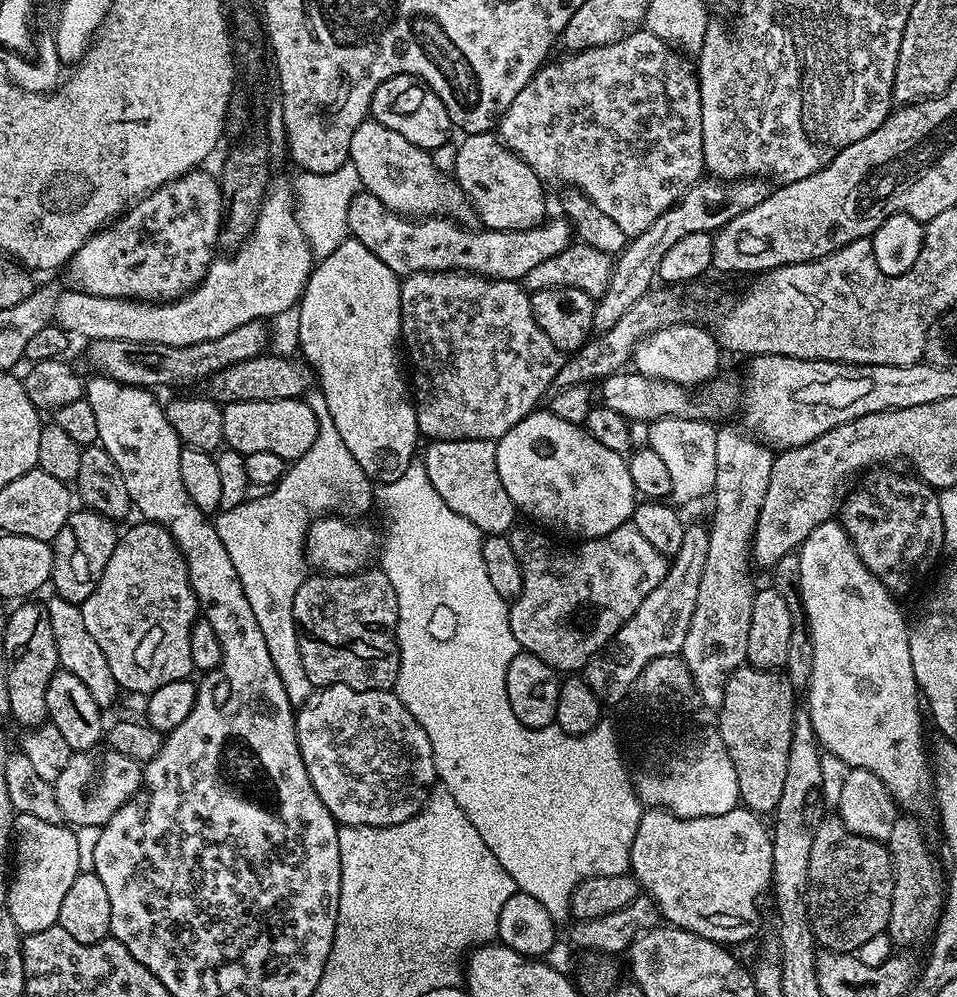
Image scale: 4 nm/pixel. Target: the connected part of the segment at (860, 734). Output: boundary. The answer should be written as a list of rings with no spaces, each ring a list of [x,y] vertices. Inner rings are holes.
[[[835,519],[814,526],[800,545],[798,555],[802,566],[800,593],[814,646],[814,670],[808,679],[806,707],[816,739],[827,755],[842,758],[849,768],[878,774],[905,813],[924,818],[934,808],[934,768],[929,753],[924,753],[926,716],[910,662],[909,621],[904,621],[904,612],[896,605],[897,597],[870,574],[843,524]]]

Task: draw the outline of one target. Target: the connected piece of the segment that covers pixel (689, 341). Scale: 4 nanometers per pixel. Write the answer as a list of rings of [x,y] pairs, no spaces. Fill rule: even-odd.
[[[696,322],[671,324],[642,337],[632,351],[631,363],[635,371],[659,380],[669,380],[685,386],[700,383],[703,385],[717,375],[716,367],[720,364],[720,352],[722,353],[722,348],[717,337],[713,333],[711,336],[706,329],[699,328]]]

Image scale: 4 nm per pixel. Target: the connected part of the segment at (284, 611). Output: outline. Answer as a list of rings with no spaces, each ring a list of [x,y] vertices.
[[[312,390],[306,399],[318,420],[314,446],[310,446],[302,458],[291,461],[284,477],[261,491],[264,492],[261,496],[253,495],[243,504],[223,509],[214,520],[218,538],[222,538],[222,546],[226,546],[226,554],[230,554],[234,570],[238,570],[242,590],[246,590],[246,599],[254,609],[254,619],[262,630],[266,650],[270,650],[274,670],[278,670],[278,678],[282,678],[286,698],[290,698],[294,706],[305,704],[314,691],[310,674],[306,674],[306,665],[302,662],[302,650],[298,646],[300,631],[294,618],[294,594],[298,594],[298,586],[306,575],[304,541],[310,523],[308,508],[313,508],[316,514],[336,514],[344,510],[340,508],[364,508],[372,500],[373,484],[362,466],[358,466],[354,454],[346,450],[346,442],[342,442],[334,418],[330,418],[323,394]]]

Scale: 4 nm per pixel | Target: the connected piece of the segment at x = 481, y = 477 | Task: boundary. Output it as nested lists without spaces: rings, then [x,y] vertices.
[[[433,440],[427,445],[429,448],[425,450],[424,456],[422,452],[422,462],[426,466],[426,474],[430,474],[430,483],[434,485],[434,490],[438,490],[438,494],[442,494],[442,498],[446,502],[446,506],[450,506],[450,510],[454,510],[458,514],[462,514],[462,518],[466,518],[470,522],[474,522],[474,526],[480,529],[484,534],[504,534],[509,531],[517,523],[518,509],[516,503],[510,498],[510,494],[506,494],[506,486],[502,486],[502,478],[498,478],[498,466],[496,465],[496,445],[491,440]]]

